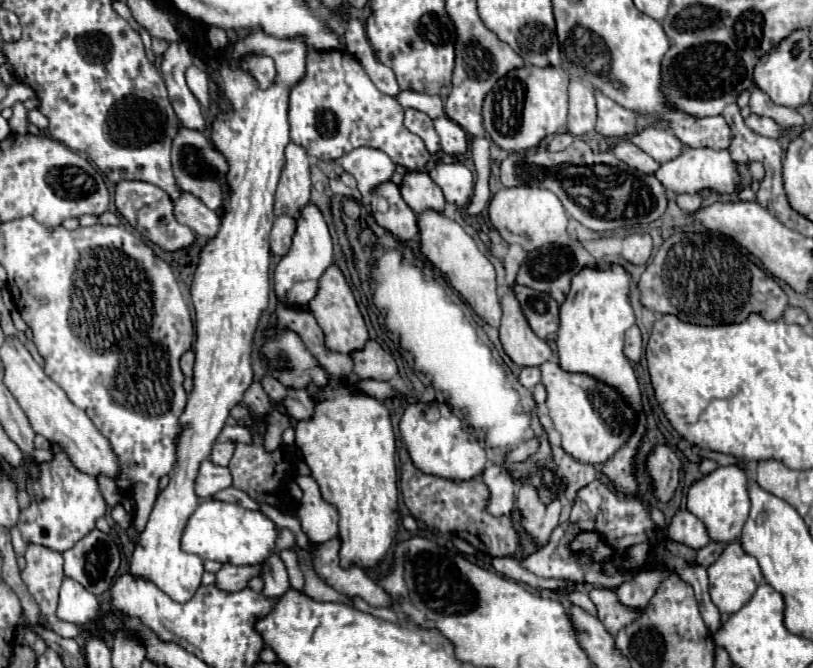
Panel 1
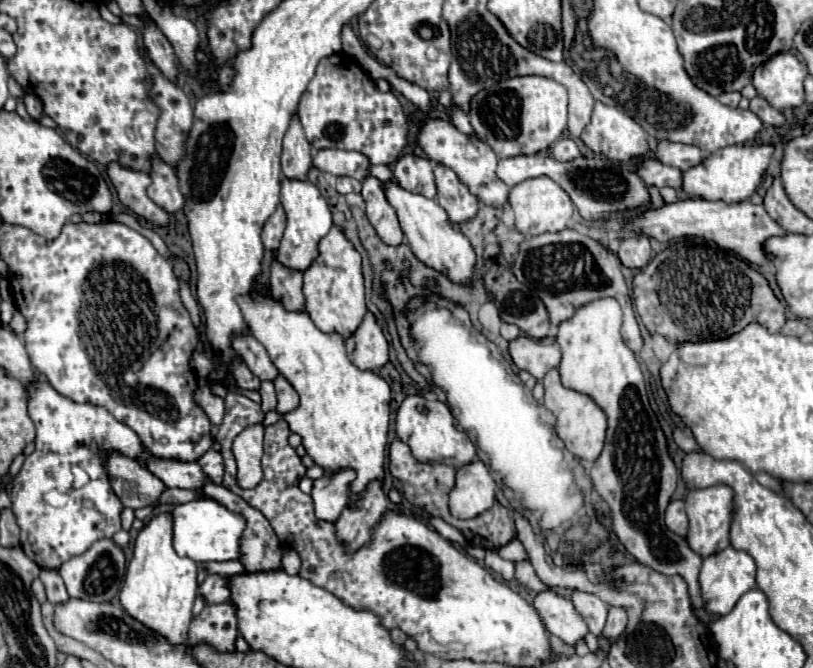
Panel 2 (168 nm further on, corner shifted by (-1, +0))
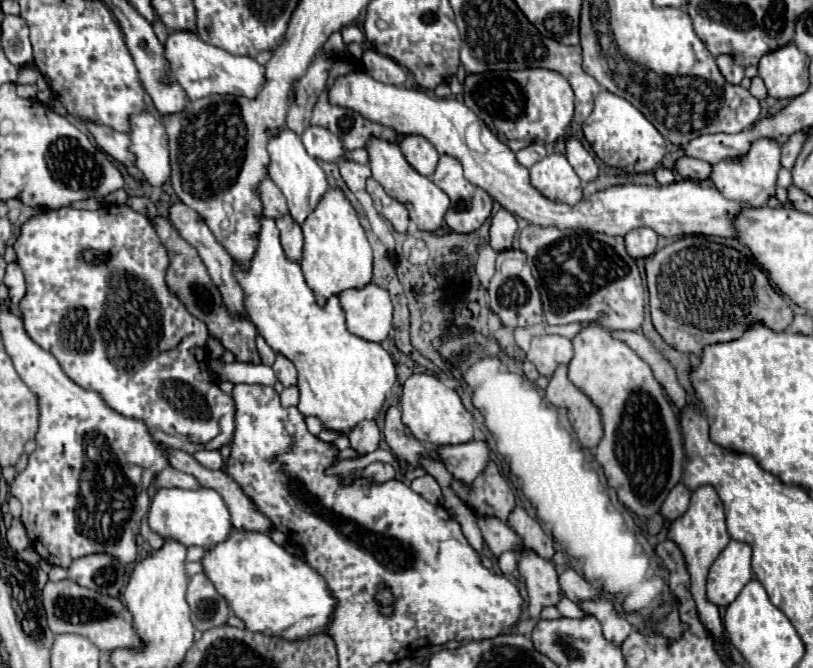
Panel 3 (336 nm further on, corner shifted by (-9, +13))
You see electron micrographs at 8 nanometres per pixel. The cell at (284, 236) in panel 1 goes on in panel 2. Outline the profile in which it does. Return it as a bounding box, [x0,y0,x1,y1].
[262,205,286,251]

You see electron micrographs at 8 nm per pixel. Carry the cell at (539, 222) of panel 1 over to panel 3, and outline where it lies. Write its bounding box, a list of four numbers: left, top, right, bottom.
[530,152,582,204]

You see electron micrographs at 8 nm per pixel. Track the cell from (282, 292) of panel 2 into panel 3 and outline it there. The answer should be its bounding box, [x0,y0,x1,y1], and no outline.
[276,214,302,260]

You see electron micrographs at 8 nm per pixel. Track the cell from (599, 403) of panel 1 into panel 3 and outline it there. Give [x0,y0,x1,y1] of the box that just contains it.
[546,366,602,450]

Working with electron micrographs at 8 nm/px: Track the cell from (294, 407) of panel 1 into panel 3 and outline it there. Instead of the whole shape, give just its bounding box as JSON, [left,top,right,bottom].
[272,354,296,386]

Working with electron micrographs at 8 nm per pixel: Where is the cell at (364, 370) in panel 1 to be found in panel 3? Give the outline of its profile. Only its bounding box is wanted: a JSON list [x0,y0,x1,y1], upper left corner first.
[338,282,392,342]

